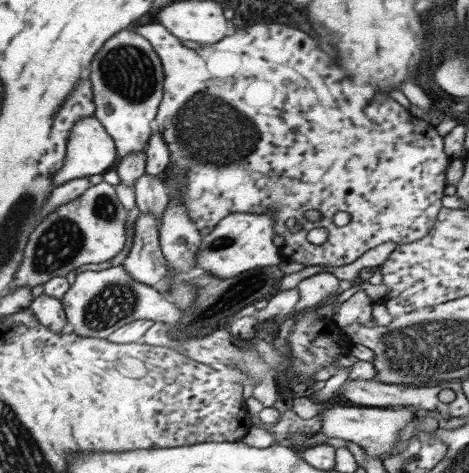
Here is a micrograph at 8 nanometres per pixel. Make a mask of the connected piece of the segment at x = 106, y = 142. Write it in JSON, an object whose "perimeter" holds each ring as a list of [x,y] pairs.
{"perimeter":[[[94,116],[77,118],[69,130],[63,165],[52,175],[52,188],[55,189],[74,179],[104,174],[115,165],[116,161],[117,154],[113,139],[105,132],[101,123]]]}

